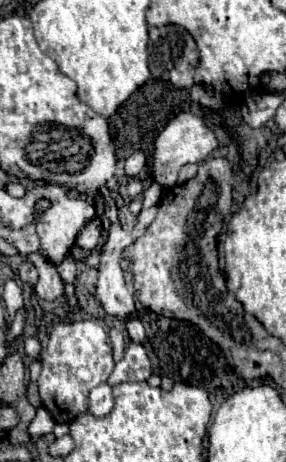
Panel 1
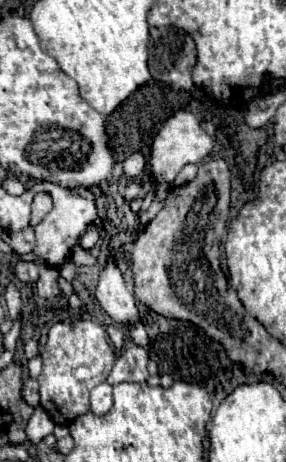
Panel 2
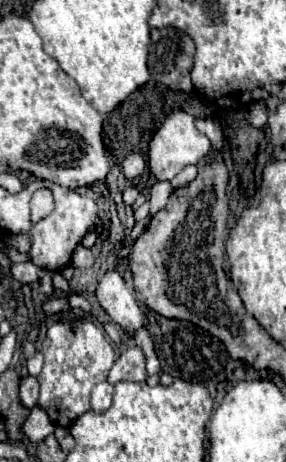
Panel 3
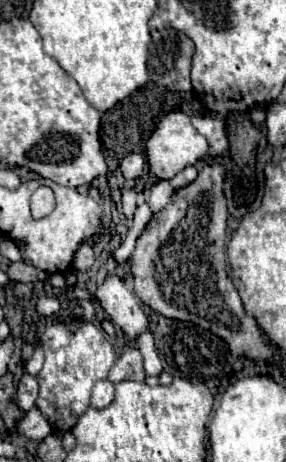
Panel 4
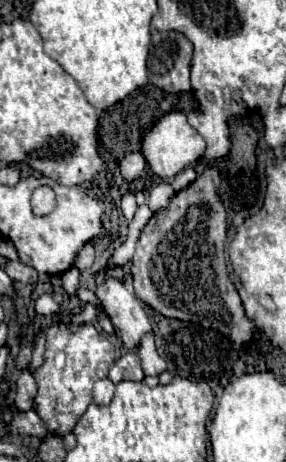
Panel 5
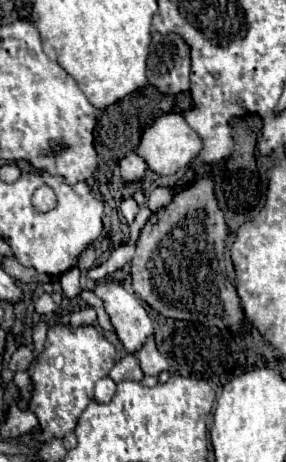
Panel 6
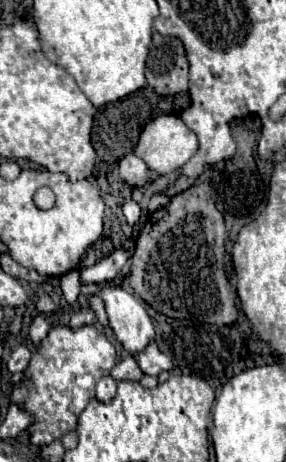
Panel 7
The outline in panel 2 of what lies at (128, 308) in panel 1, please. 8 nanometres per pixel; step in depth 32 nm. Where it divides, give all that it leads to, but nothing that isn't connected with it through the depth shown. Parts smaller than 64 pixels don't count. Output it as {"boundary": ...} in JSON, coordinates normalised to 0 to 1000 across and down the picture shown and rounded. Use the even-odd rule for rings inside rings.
{"boundary":[[[448,502],[392,506],[385,528],[378,528],[371,576],[364,576],[364,584],[350,593],[350,610],[336,619],[336,649],[371,671],[371,680],[420,701],[455,701],[455,697],[490,693],[490,680],[476,667],[476,645],[441,623],[427,589],[406,571],[420,537],[455,524],[462,524],[462,506],[448,506]]]}

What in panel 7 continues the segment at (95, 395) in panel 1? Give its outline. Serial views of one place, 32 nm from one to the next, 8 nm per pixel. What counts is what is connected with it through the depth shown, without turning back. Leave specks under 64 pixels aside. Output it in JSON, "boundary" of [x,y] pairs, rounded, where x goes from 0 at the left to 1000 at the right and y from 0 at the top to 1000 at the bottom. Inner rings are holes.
{"boundary":[[[364,814],[336,827],[336,866],[378,870],[399,861],[399,853],[406,853],[406,827],[385,814]]]}

